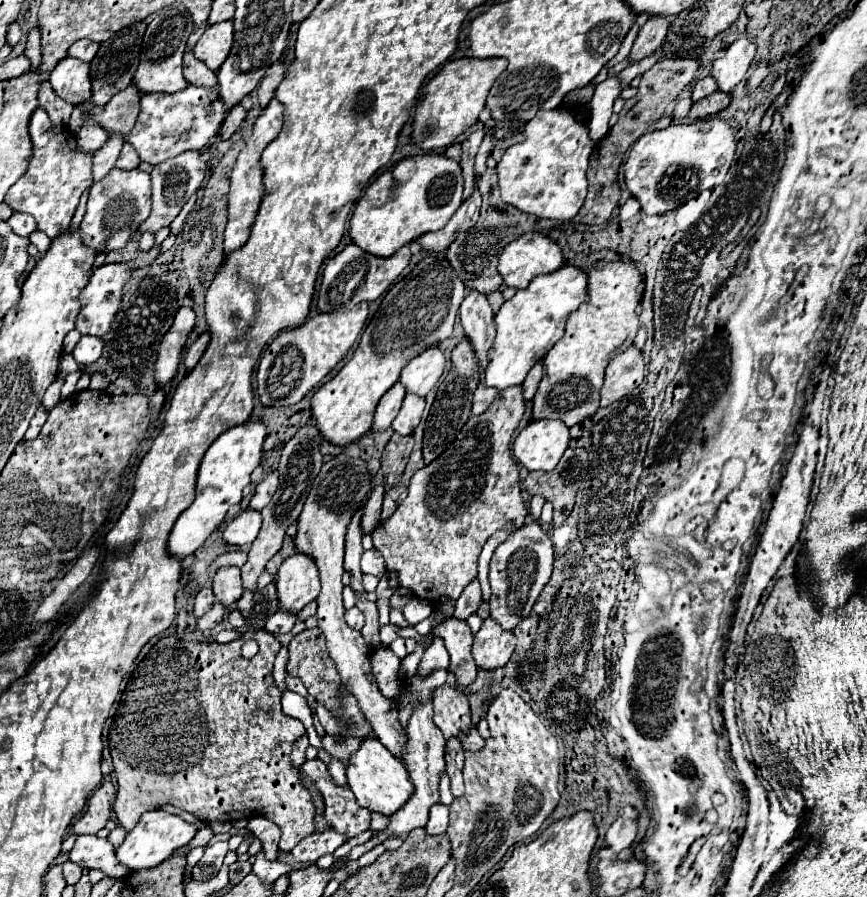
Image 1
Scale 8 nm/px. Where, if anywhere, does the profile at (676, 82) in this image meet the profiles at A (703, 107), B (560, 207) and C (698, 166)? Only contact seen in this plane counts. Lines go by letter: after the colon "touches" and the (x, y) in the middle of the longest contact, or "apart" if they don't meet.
A: apart
B: touches (586, 181)
C: touches (633, 144)

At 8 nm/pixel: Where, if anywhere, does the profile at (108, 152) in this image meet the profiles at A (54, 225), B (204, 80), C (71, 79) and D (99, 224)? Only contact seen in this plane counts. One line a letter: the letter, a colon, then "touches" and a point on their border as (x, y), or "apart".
A: touches (90, 169)
B: apart
C: apart
D: touches (103, 177)

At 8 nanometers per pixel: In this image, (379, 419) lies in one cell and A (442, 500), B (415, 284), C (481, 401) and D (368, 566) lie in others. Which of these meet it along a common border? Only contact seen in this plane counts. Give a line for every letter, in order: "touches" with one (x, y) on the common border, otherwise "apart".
A: apart
B: touches (377, 405)
C: apart
D: apart

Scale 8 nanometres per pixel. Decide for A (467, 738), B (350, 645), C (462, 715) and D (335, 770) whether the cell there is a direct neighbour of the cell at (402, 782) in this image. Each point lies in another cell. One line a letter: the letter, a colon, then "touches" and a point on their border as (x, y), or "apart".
A: apart
B: touches (388, 750)
C: apart
D: touches (345, 775)

